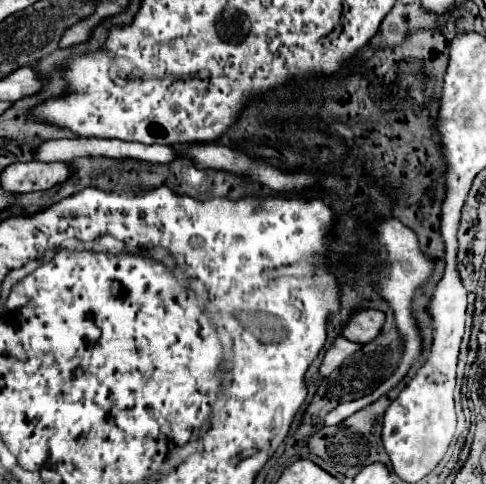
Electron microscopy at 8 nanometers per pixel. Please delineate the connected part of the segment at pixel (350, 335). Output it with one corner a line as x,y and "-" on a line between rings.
373,309
361,311
349,319
347,327
343,327
343,337
361,345
371,343
379,335
383,323
385,323
383,311
373,311

